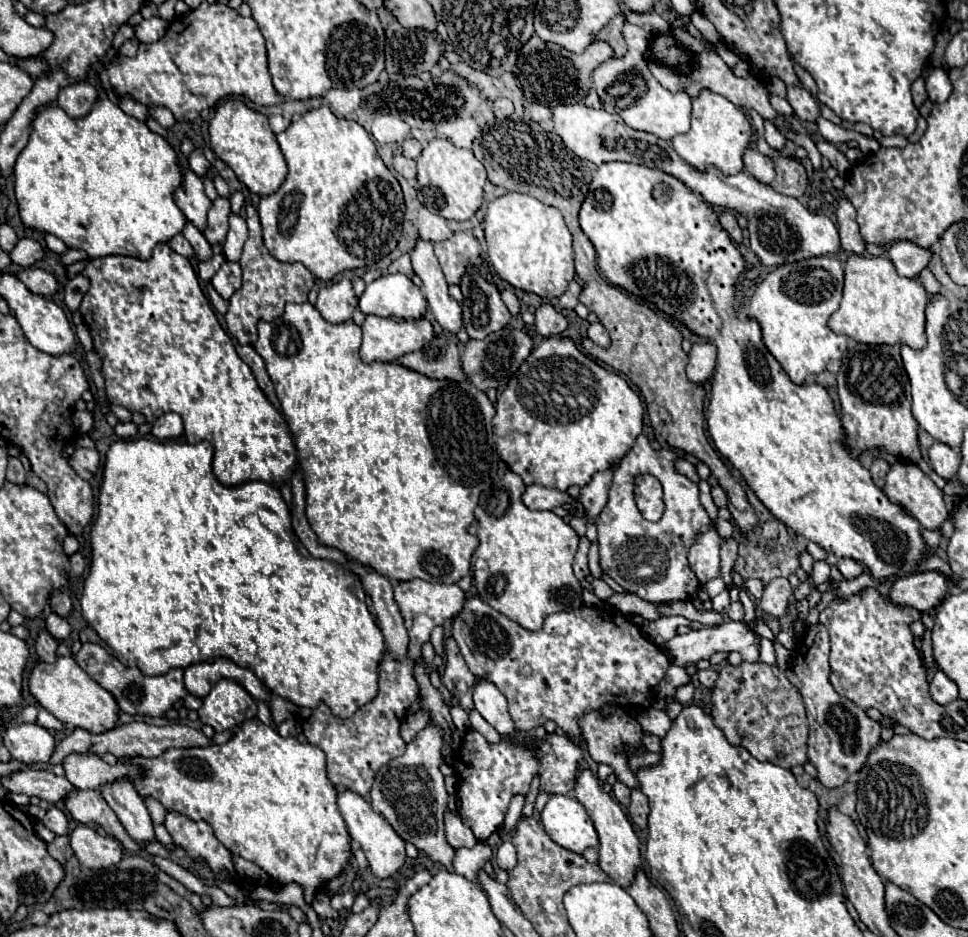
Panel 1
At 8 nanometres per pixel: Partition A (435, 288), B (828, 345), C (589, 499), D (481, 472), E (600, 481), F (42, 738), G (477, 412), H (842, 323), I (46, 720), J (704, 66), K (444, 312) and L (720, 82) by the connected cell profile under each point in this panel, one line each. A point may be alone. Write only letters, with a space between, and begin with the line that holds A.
A K
B
C E
D G
F
H
I
J L

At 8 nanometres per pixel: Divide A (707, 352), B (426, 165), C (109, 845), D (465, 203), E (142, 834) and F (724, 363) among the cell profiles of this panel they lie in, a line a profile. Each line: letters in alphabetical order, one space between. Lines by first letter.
A
B D
C
E
F

